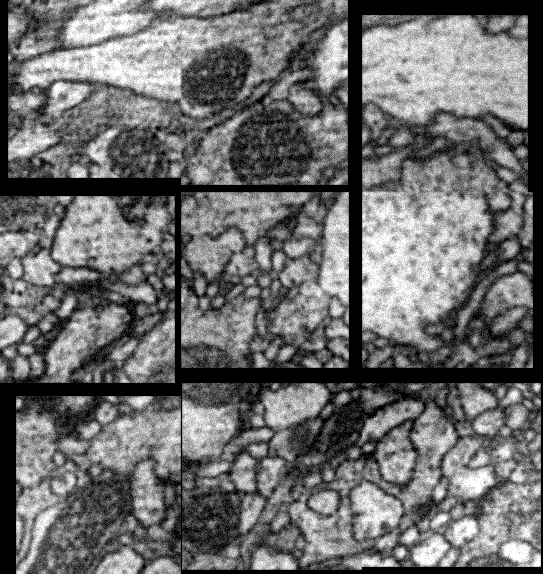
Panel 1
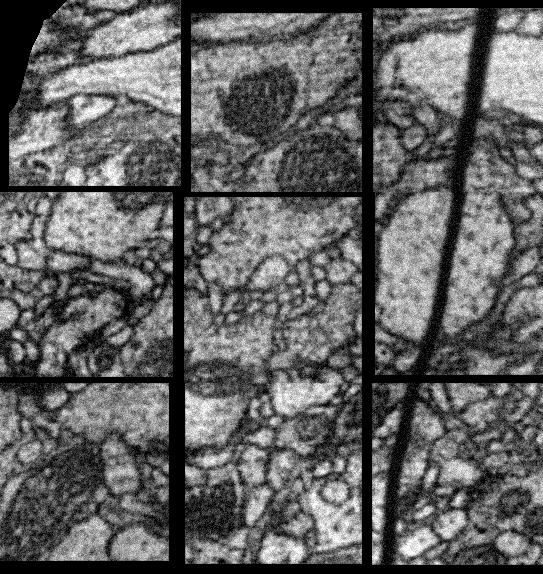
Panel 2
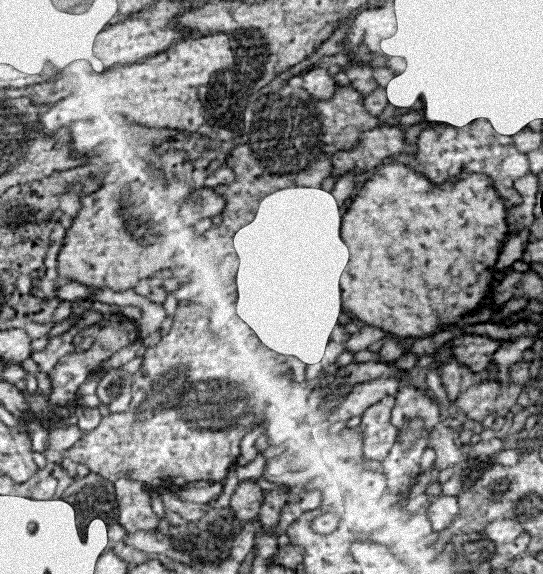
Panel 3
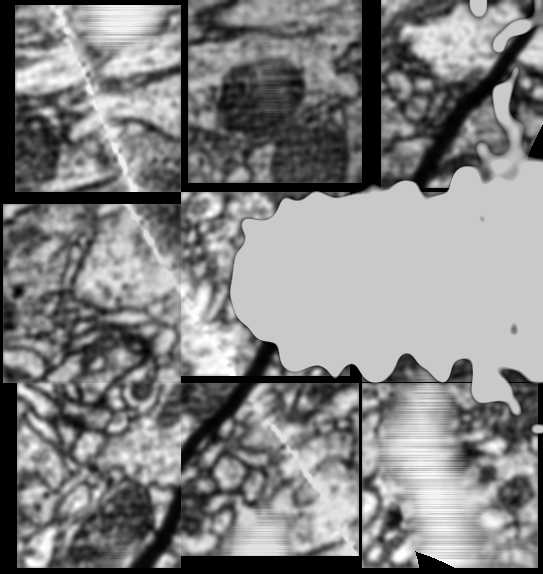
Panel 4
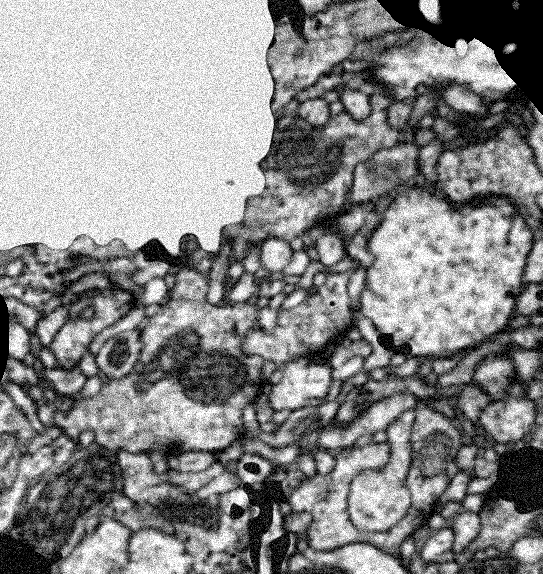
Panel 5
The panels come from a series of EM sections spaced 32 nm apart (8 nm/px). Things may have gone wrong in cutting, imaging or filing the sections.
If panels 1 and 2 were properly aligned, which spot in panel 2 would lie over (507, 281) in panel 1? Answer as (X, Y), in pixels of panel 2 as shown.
(528, 292)

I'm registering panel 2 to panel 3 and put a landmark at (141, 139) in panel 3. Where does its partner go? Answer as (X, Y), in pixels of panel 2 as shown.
(160, 125)

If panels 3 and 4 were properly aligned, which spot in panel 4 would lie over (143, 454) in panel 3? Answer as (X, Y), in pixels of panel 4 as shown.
(172, 458)

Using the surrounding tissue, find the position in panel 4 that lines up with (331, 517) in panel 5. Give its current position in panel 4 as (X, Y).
(310, 520)

